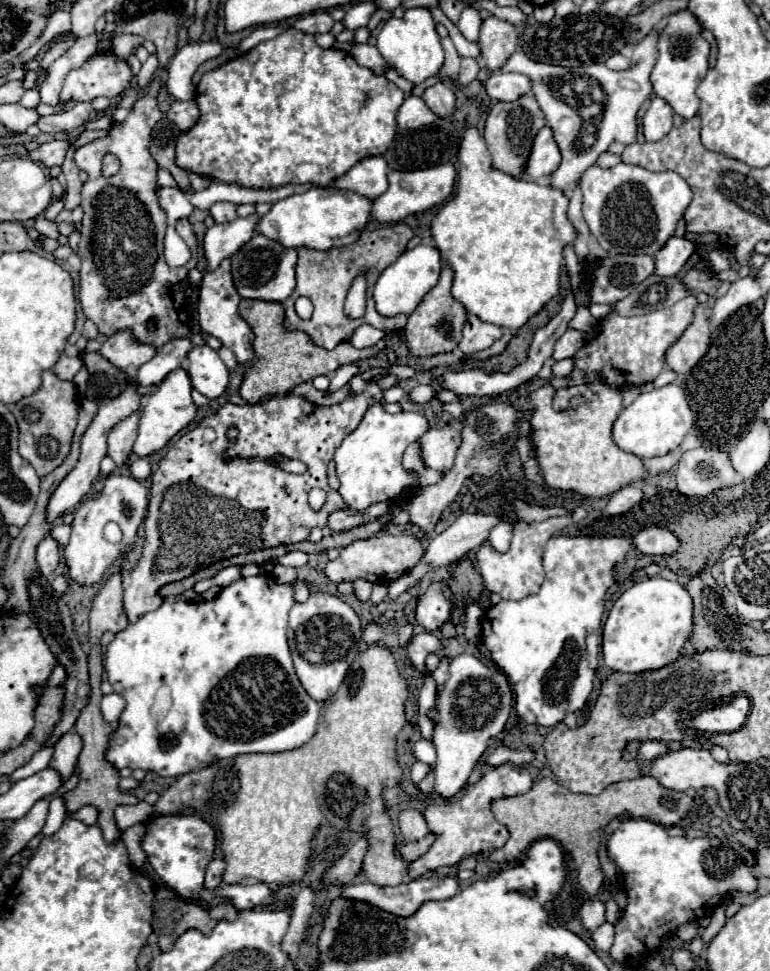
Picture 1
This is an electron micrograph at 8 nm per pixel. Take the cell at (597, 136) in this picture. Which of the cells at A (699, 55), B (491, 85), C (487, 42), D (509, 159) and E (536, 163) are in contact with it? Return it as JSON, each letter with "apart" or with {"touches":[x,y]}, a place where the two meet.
{"A":{"touches":[655,63]},"B":{"touches":[521,74]},"C":{"touches":[507,60]},"D":{"touches":[539,107]},"E":{"touches":[557,146]}}

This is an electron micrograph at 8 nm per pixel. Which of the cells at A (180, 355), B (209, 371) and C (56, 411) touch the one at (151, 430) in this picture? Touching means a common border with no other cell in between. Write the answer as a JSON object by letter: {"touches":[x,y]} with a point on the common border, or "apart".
{"A":{"touches":[169,372]},"B":{"touches":[189,377]},"C":"apart"}

